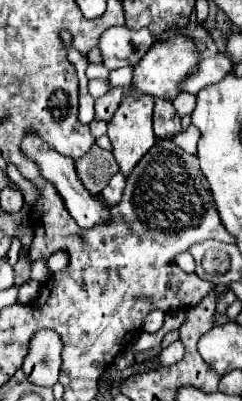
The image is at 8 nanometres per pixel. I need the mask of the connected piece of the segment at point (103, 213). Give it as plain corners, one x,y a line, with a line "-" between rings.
35,131
27,133
27,137
25,137
23,143
21,143
21,151
23,151
29,159
35,159
35,161
37,161
35,165
39,167
41,177
47,179
47,181
51,181
51,183
55,185
57,193
63,197
63,203
67,205
67,211
71,213
71,217
75,219
75,223
77,223
81,229
91,229
91,227
95,227
95,225
99,225
99,223
107,223
107,221
111,219
109,209
107,209
103,203
99,203
99,201
85,189
85,185
81,183
81,179
77,177
73,157
67,157
67,155
57,153
55,149
49,149
49,145
43,143
43,139
37,137

